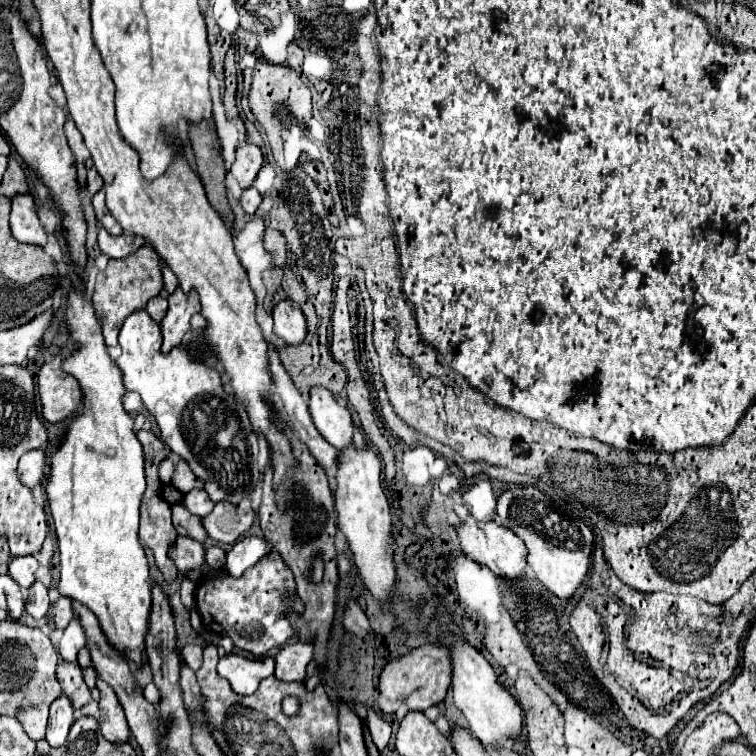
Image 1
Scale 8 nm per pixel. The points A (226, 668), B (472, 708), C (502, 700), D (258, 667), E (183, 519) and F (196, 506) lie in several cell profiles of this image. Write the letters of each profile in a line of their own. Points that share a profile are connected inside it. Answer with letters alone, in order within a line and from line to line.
A D
B C
E
F

